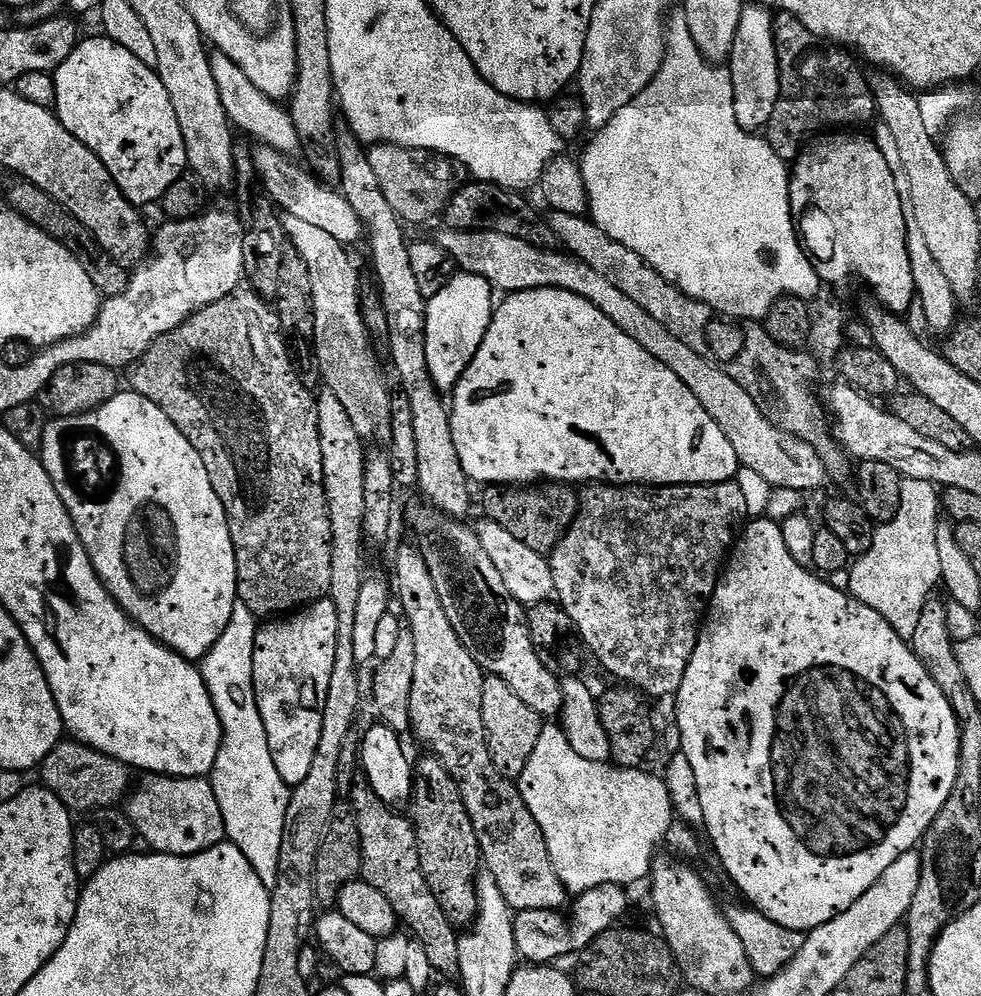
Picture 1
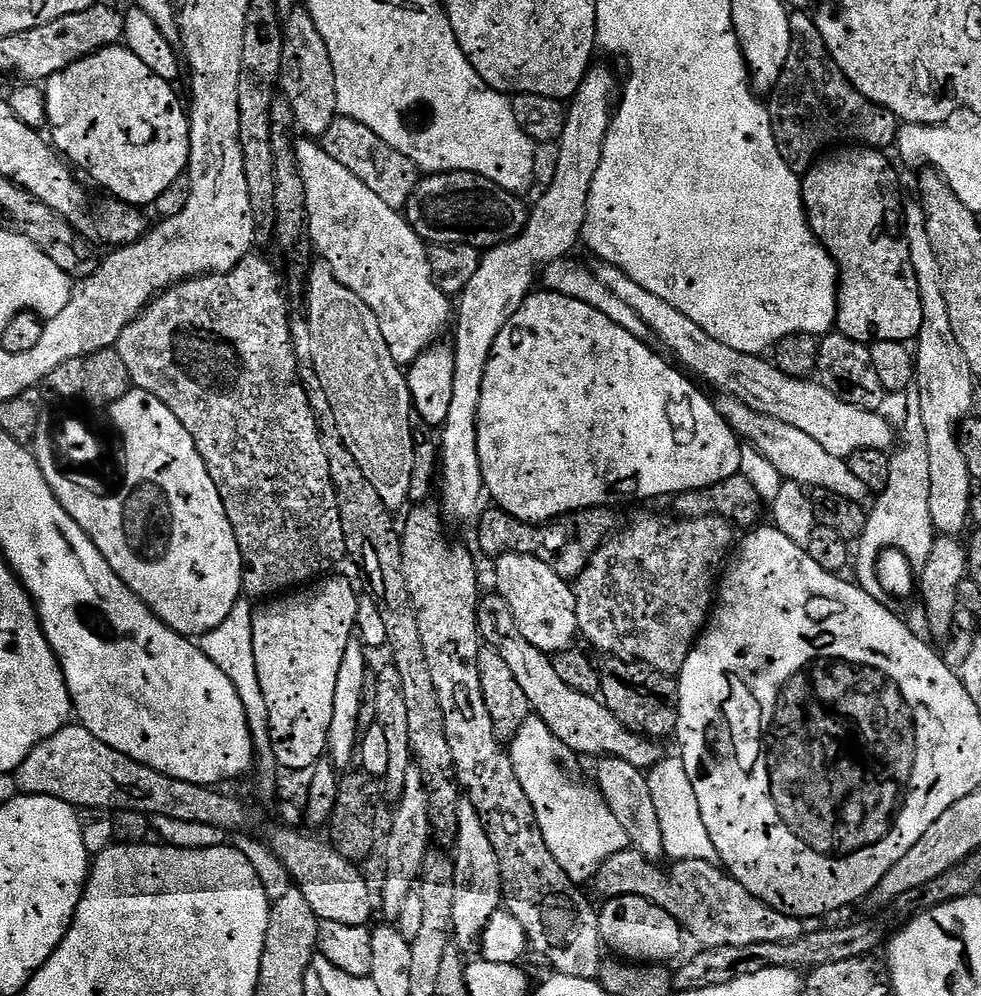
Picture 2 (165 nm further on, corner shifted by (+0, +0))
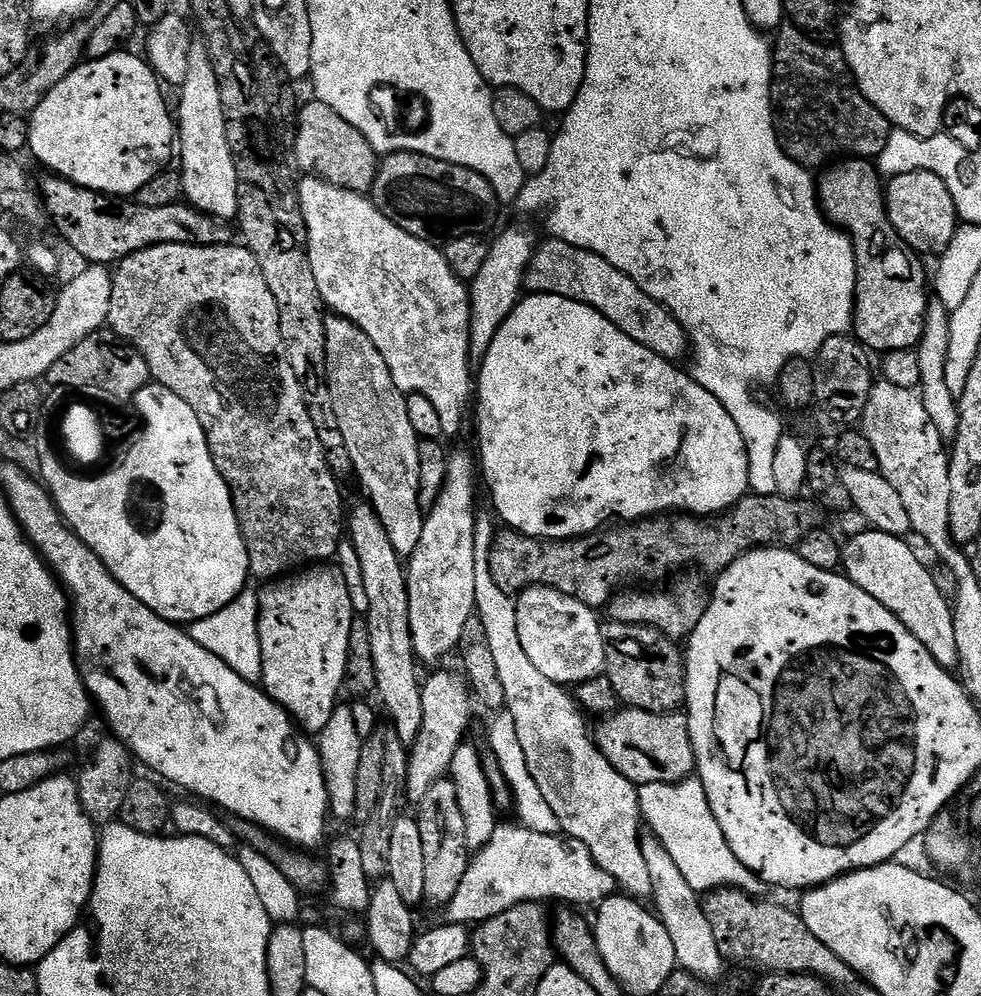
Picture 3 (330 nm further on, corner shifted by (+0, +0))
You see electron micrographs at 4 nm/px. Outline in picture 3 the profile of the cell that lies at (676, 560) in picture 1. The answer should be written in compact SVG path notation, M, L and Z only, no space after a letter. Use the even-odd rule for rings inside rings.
M681 575L676 585L669 592L656 592L660 590L644 590L648 592L628 592L613 595L607 605L606 612L612 620L623 624L645 624L657 628L664 636L677 642L687 641L692 631L702 622L702 614L706 614L710 599L709 585L704 585L699 580L701 577ZM628 592L628 593L627 593ZM624 595L625 596L620 596Z

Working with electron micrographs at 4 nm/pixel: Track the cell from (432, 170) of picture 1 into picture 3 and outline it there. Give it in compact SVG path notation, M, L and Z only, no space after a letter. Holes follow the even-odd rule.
M315 98L309 100L309 104L305 108L303 105L299 109L296 117L294 143L296 143L297 162L305 168L303 170L305 173L315 174L334 186L361 194L371 193L378 167L378 153L372 148L372 143L358 130L354 130L354 126L350 126L350 122L346 122L346 118L342 118L342 114L334 114L334 110L330 110L330 106L326 106L321 100Z

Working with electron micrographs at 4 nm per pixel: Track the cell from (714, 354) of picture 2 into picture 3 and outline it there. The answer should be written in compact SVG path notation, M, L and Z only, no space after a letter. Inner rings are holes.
M555 238L545 241L545 244L541 243L532 253L532 260L528 263L524 275L524 288L529 293L545 292L570 298L574 302L582 302L598 310L602 318L614 322L614 326L618 326L622 334L634 338L634 342L654 350L654 354L667 360L680 362L684 355L689 355L690 345L686 330L660 303L650 298L650 294L646 294L646 290L642 290L642 286L634 282L634 278L622 274L622 270L610 266L606 258L590 250L570 246L570 242Z

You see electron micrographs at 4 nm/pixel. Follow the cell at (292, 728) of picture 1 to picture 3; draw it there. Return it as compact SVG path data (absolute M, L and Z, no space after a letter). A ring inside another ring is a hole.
M332 562L308 566L279 582L268 582L259 589L260 617L258 634L262 646L262 687L287 710L305 733L318 734L330 722L338 706L340 688L346 684L346 662L354 613L350 602L350 590L342 570Z

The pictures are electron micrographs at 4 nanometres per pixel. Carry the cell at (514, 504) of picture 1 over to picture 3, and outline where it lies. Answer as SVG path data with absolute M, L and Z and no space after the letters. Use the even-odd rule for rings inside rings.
M749 494L747 496L743 496L740 499L740 501L736 504L735 508L730 508L726 512L717 512L716 515L714 515L714 516L693 516L691 514L661 514L659 516L654 516L651 518L645 518L645 519L638 520L635 522L620 522L620 523L617 523L615 526L605 526L605 527L601 528L600 531L598 531L598 532L589 532L588 535L586 535L586 536L575 536L575 538L573 540L535 540L533 538L533 536L521 536L519 532L514 532L511 530L500 530L500 531L497 531L496 537L492 539L492 549L490 550L490 558L488 559L488 561L490 562L490 574L494 578L494 582L498 582L498 586L502 586L502 590L506 593L509 593L509 594L519 594L519 593L527 590L527 588L538 588L538 587L553 588L554 590L558 590L562 594L566 594L570 598L574 598L578 602L582 602L588 608L591 608L593 610L600 610L600 609L603 609L605 607L605 605L607 605L609 603L609 601L611 601L614 593L617 590L623 589L625 587L625 585L623 586L623 584L626 583L627 580L636 580L639 578L639 576L641 576L641 578L644 579L646 583L648 583L645 585L656 586L656 585L659 585L659 584L656 584L659 582L659 580L666 579L667 576L671 574L671 572L677 571L676 573L679 573L681 570L684 570L684 569L679 570L679 568L684 568L687 566L687 564L697 564L697 566L701 568L701 570L699 569L699 571L701 573L712 572L711 574L719 574L719 573L725 572L725 570L727 570L727 568L729 568L730 565L732 565L732 563L734 563L734 561L736 561L736 559L738 559L739 556L746 555L746 553L751 552L753 548L771 548L771 547L773 547L773 548L795 549L797 547L797 545L799 545L800 540L802 538L806 538L806 534L810 534L813 530L815 530L815 528L819 528L819 527L821 527L821 525L823 525L825 523L825 521L824 521L824 517L826 517L825 513L822 511L821 507L816 503L816 501L812 498L807 498L807 500L804 500L804 499L805 498L793 498L790 496L782 496L779 494L774 495L774 496L758 496L755 494Z

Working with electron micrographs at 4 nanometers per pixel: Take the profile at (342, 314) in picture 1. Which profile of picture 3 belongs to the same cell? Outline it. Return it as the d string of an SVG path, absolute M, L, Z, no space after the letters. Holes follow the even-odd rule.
M335 314L325 315L324 321L326 374L338 430L342 430L344 445L350 450L355 475L360 475L368 491L367 499L386 526L394 550L402 558L411 558L422 539L426 513L418 502L421 439L410 422L408 401L398 390L378 346L357 324Z

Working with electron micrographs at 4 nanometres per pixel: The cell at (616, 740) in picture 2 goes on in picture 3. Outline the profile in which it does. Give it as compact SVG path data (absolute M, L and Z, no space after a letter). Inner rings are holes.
M624 706L597 724L600 725L594 728L596 747L634 785L679 784L696 771L688 717L683 711L647 712Z

